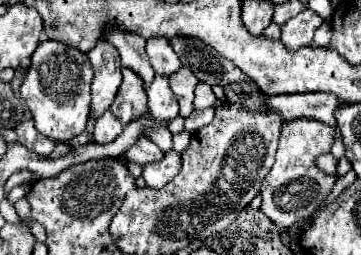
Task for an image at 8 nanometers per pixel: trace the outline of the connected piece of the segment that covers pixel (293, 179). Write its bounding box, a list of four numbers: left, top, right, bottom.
[261,121,337,229]

